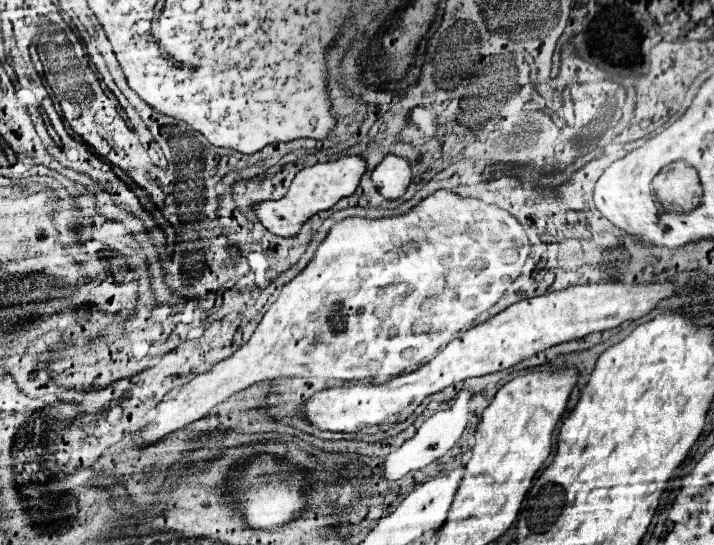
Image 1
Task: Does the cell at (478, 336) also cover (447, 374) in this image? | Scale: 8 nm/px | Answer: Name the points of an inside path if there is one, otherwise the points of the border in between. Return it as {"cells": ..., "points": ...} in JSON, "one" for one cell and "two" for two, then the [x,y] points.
{"cells":"one","points":[[464,358]]}

